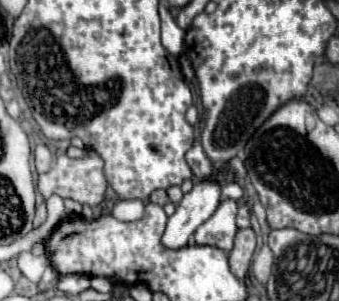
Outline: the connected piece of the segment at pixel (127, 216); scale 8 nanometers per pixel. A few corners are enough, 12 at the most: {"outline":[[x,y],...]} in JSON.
{"outline":[[120,200],[112,214],[120,220],[140,220],[142,200]]}

